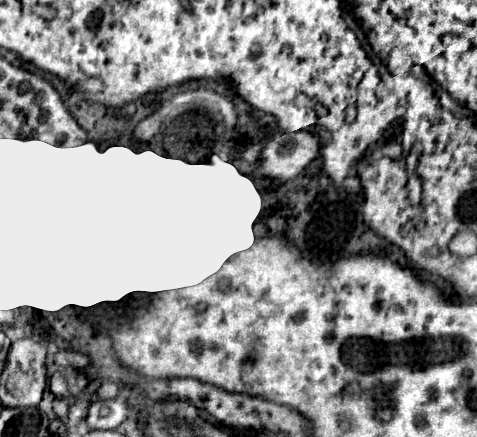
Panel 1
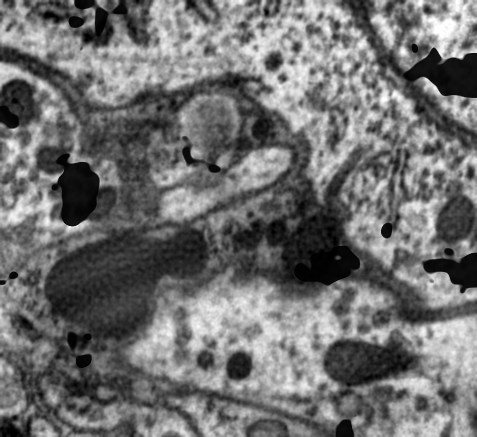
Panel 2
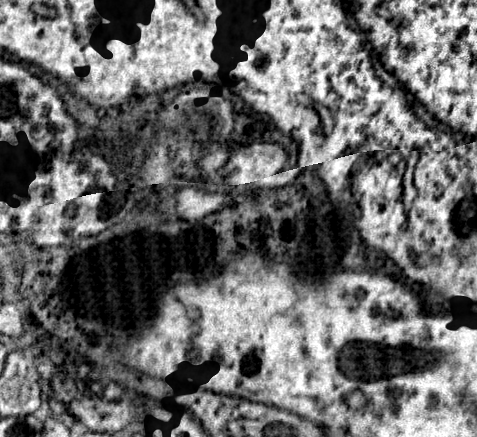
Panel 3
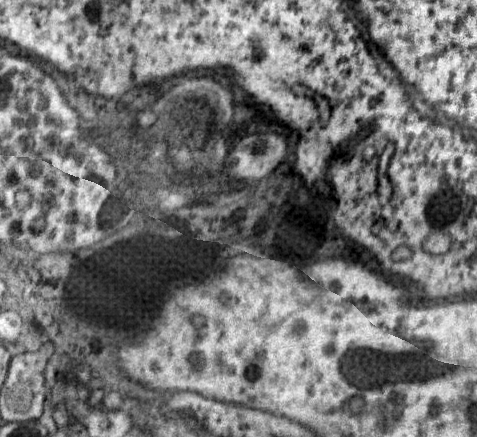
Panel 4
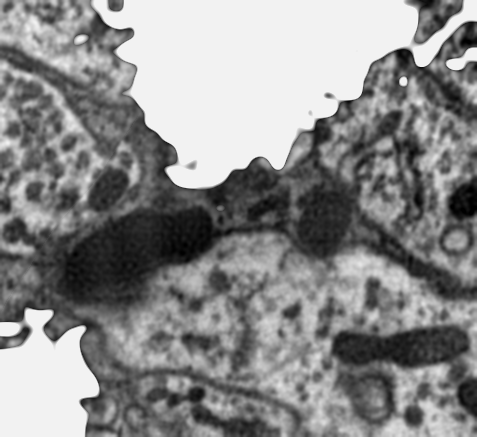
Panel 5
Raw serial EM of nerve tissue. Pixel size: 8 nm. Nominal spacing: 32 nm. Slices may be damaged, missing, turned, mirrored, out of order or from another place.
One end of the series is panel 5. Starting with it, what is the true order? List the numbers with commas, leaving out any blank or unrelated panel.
5, 1, 4, 3, 2

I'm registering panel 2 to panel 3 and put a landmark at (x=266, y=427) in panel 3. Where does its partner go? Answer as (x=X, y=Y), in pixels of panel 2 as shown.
(x=254, y=428)

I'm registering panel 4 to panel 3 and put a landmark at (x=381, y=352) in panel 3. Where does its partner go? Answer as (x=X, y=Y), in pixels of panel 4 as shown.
(x=383, y=360)

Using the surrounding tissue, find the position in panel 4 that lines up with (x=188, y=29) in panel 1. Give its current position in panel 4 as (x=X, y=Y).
(x=188, y=16)

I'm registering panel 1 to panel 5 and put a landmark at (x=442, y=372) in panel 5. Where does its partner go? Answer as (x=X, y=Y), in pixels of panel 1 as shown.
(x=449, y=376)

